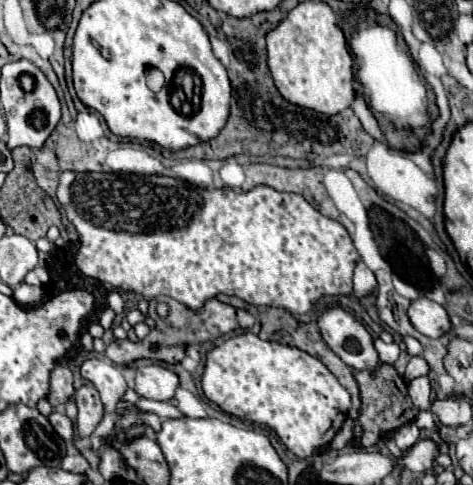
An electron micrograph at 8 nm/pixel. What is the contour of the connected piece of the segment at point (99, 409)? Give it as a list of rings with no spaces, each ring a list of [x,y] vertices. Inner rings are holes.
[[[79,386],[75,390],[75,404],[79,410],[77,416],[77,432],[81,438],[91,436],[91,432],[97,428],[97,424],[103,418],[103,404],[99,398],[99,392],[93,386]]]

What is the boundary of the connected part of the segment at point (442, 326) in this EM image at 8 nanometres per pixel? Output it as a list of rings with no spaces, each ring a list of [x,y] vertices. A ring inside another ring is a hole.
[[[419,296],[417,300],[413,300],[407,308],[407,316],[411,324],[429,338],[439,338],[451,330],[451,322],[445,308],[429,300],[427,296]]]

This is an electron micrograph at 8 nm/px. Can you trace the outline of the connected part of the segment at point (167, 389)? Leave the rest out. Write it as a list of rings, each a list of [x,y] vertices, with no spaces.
[[[143,364],[135,370],[135,392],[141,398],[169,402],[177,386],[179,378],[159,364]]]

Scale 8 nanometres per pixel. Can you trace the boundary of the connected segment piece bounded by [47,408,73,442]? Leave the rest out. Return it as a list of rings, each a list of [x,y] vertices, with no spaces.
[[[63,408],[53,410],[53,412],[47,416],[47,420],[51,422],[51,426],[55,428],[55,432],[57,432],[65,442],[69,442],[69,440],[73,438],[73,424],[71,424],[71,420],[65,416]]]

